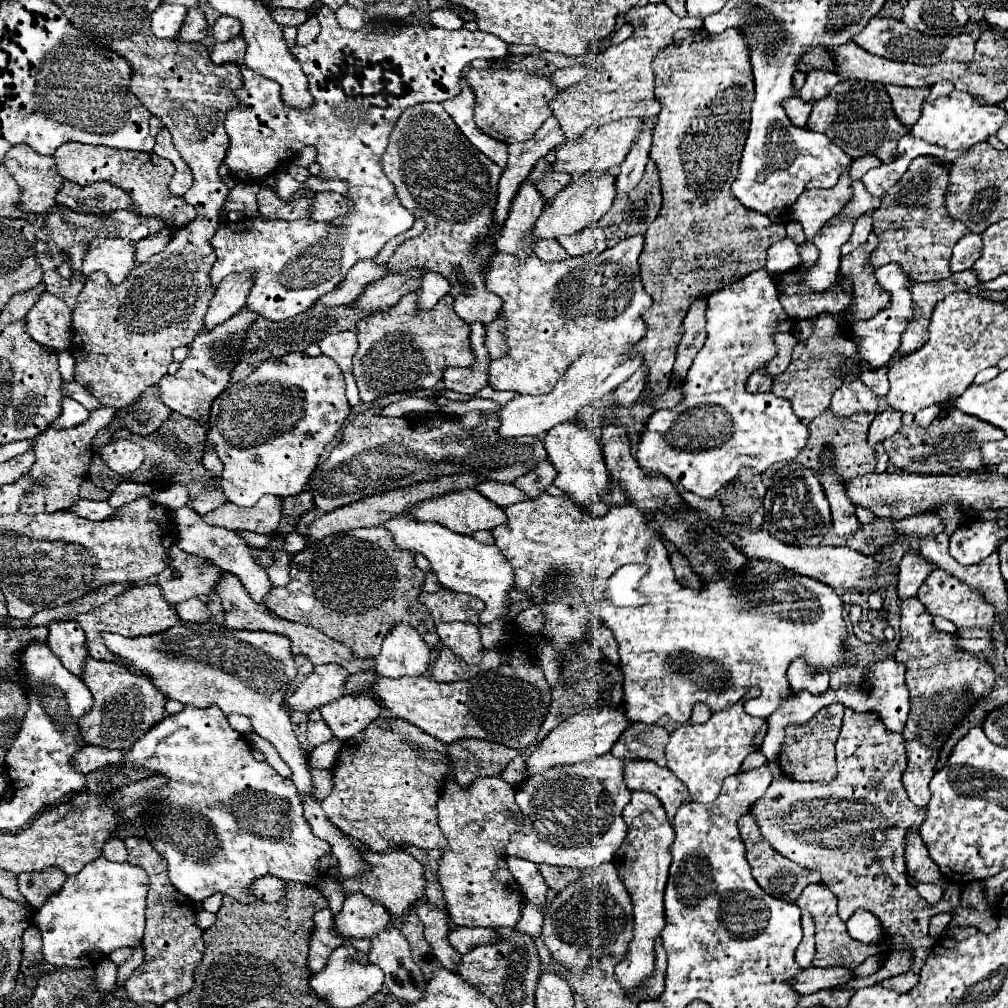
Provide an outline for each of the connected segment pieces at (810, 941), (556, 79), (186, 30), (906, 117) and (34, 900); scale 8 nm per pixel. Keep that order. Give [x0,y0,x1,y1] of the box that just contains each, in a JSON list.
[[797,911,815,969],[549,63,591,91],[179,7,209,41],[885,85,931,127],[17,867,67,909]]

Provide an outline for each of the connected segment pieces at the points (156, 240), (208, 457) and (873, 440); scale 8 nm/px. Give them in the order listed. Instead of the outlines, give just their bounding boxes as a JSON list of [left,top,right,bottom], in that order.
[[135,233,169,265],[203,449,223,475],[867,409,901,449]]

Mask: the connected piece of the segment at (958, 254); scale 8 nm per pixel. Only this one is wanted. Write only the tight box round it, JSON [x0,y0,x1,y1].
[949,233,981,273]

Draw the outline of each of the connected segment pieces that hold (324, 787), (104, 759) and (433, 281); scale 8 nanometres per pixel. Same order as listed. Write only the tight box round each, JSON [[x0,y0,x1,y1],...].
[[313,769,331,800],[73,747,125,771],[417,273,449,309]]

